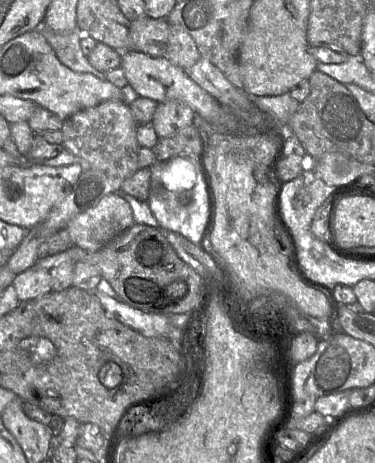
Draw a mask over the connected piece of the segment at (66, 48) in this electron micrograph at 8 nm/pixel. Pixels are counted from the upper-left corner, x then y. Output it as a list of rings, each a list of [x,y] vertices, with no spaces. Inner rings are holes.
[[[41,25],[36,30],[45,37],[54,50],[57,59],[72,71],[78,73],[90,73],[101,80],[105,80],[106,73],[96,70],[88,61],[81,49],[81,37],[83,33],[77,27],[76,30],[66,34],[57,34]]]

